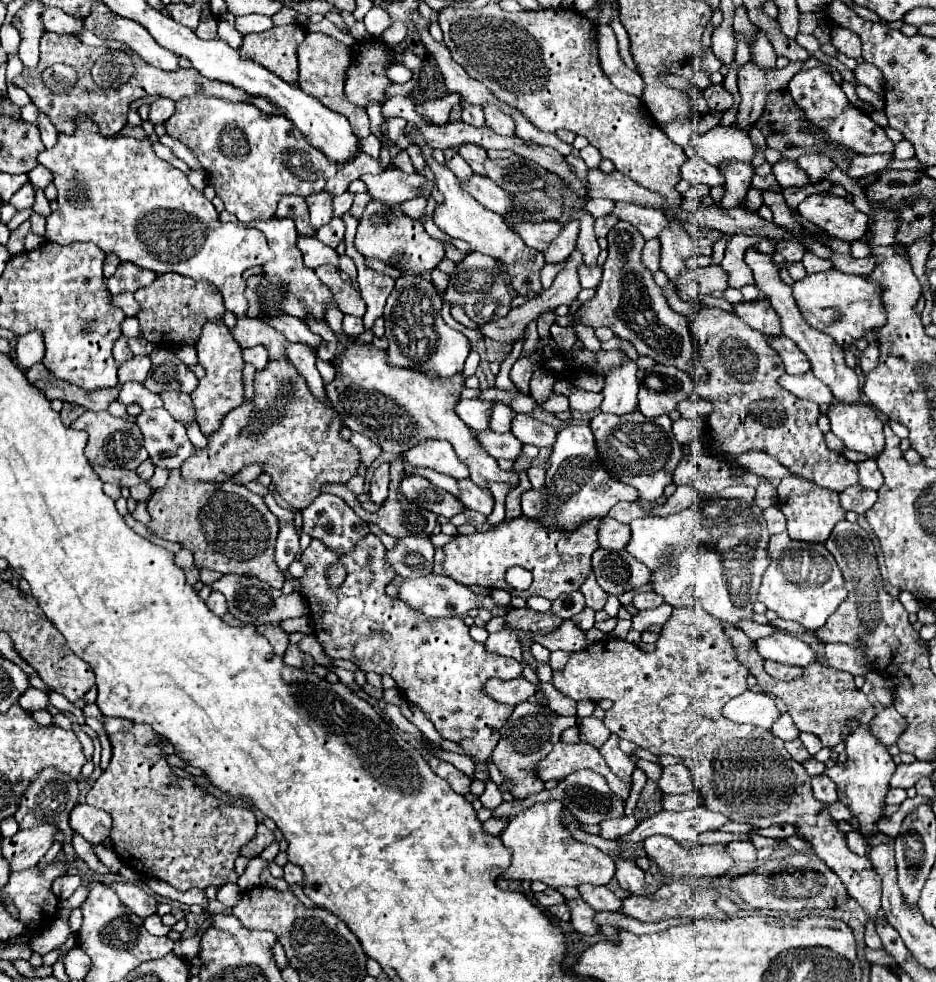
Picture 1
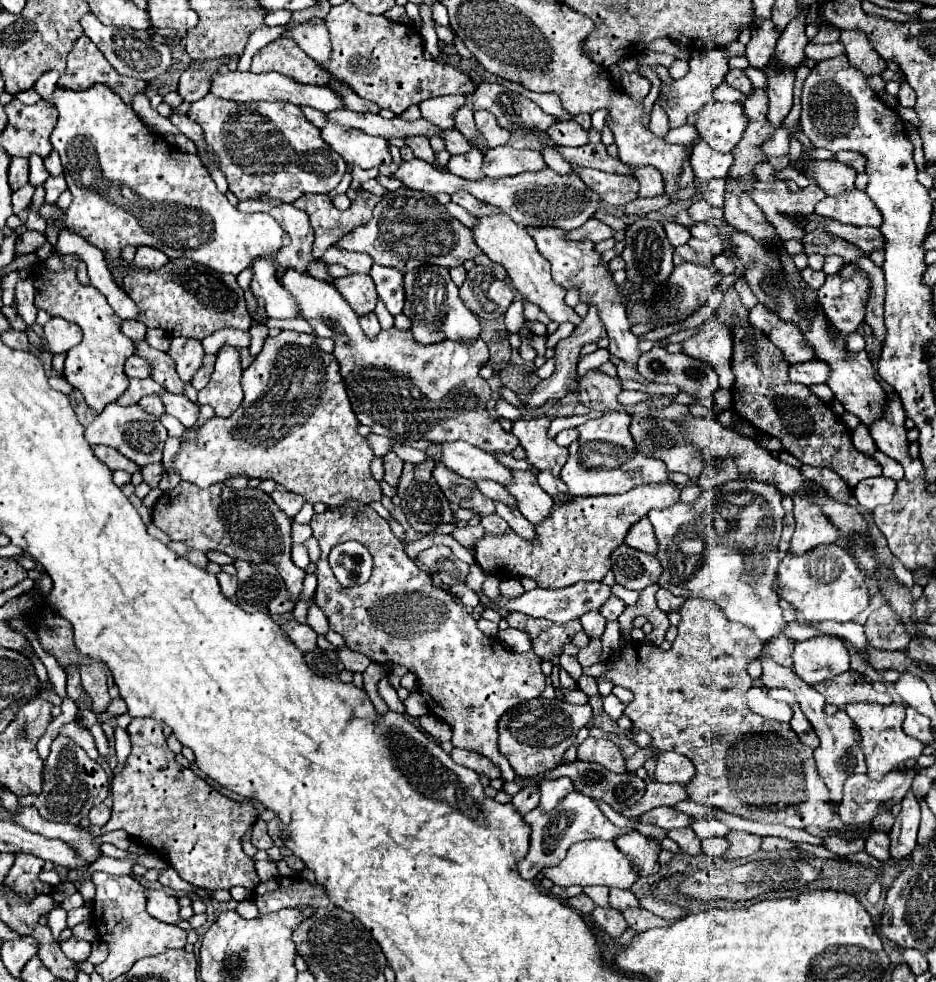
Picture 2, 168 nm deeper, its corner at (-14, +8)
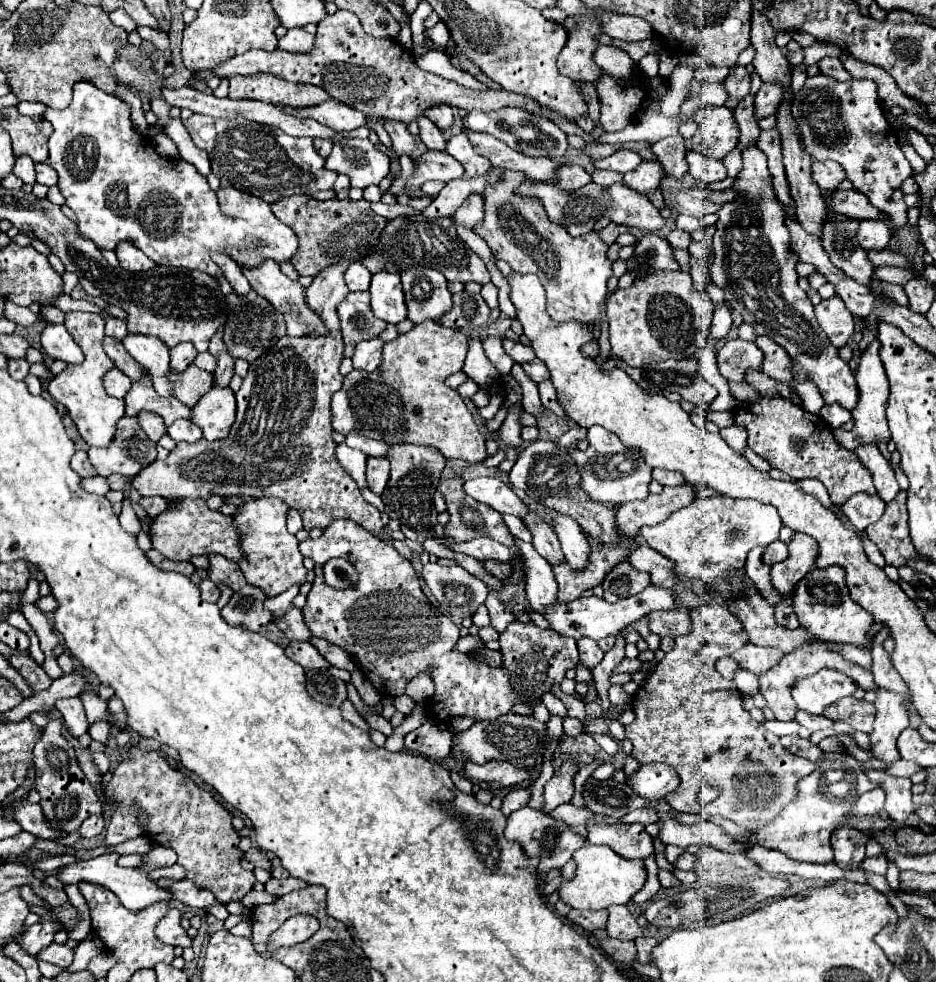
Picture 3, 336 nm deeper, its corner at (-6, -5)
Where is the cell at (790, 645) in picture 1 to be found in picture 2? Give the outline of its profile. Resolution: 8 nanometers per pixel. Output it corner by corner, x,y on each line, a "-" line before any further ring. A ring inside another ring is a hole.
817,636
795,642
793,670
805,684
819,684
849,670
849,652
837,638

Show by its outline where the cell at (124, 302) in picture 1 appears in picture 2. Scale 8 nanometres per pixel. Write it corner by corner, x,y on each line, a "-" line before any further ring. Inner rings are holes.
93,84
87,90
55,88
53,102
59,110
59,120
51,134
51,144
61,156
63,176
73,194
65,224
89,244
103,248
109,258
119,258
125,246
149,246
151,240
159,240
159,248
163,248
167,256
187,256
221,274
237,276
251,260
277,252
283,246
283,228
273,216
265,212
243,214
231,206
225,194
217,190
197,154
185,154
171,146
161,134
149,130
133,108
107,86

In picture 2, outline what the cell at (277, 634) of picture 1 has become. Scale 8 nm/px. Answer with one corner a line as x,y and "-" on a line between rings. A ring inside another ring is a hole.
289,620
281,626
285,630
285,634
291,638
291,642
303,650
303,652
311,652
317,648
317,634
307,626
307,624
299,624
297,620

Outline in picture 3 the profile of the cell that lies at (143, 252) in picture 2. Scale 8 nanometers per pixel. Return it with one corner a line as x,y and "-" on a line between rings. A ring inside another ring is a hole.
123,241
123,245
119,245
119,249
115,249
117,259
121,263
123,269
127,271
147,271
151,267
155,267
155,263
139,249
135,249
135,245

